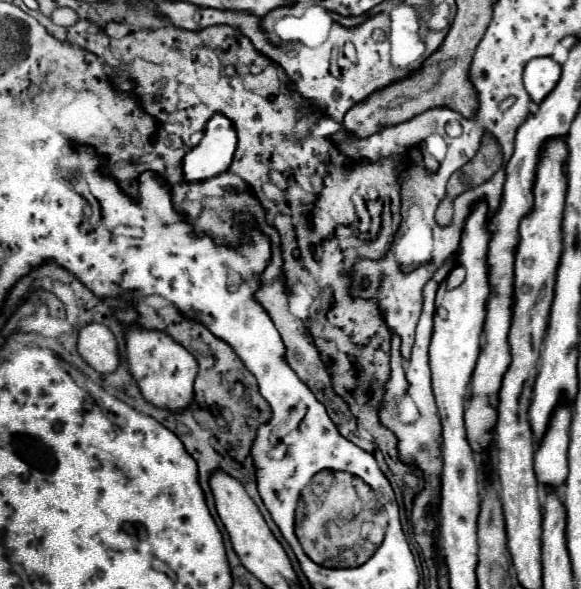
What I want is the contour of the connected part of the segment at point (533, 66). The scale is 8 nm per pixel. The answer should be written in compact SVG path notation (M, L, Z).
M551 57L531 59L523 71L525 91L535 103L541 103L553 91L559 77L561 77L561 65L555 63Z

